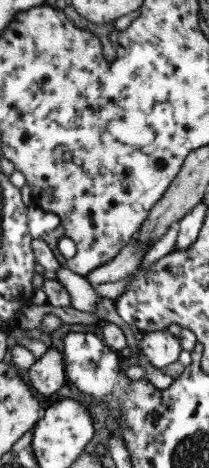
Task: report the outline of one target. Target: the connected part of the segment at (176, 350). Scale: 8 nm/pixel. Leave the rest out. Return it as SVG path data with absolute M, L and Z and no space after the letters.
M166 330L146 332L139 341L141 351L147 360L155 367L161 369L178 360L183 348L179 339Z

